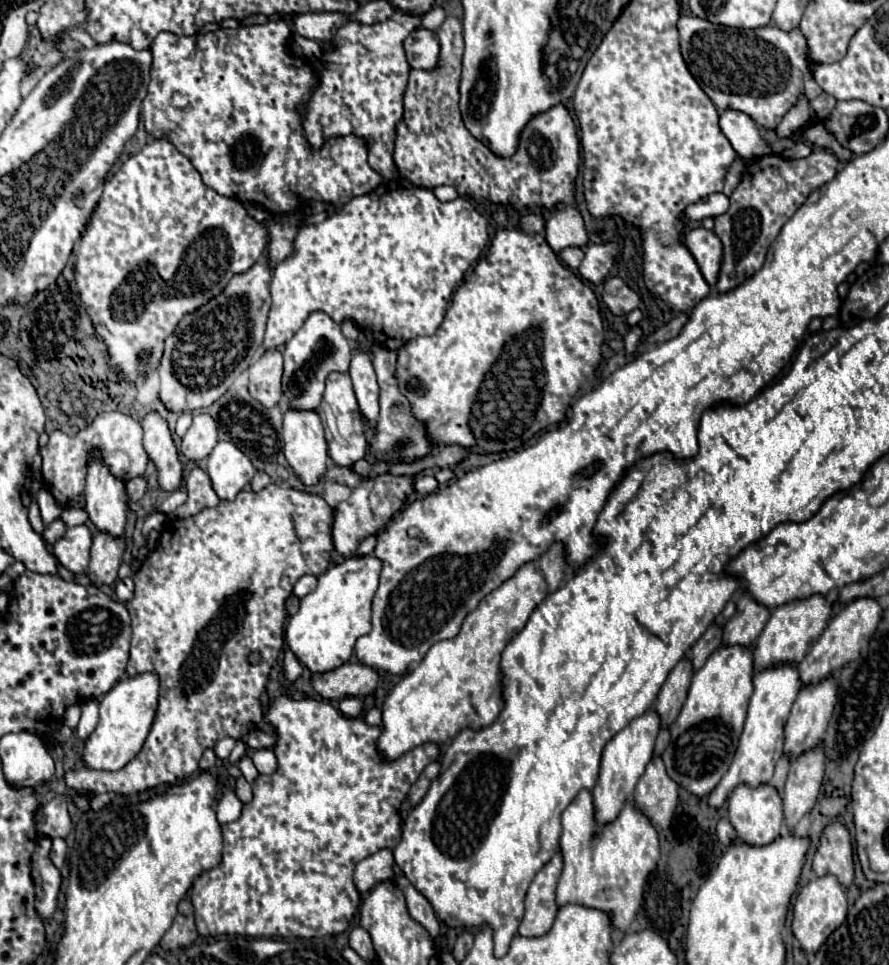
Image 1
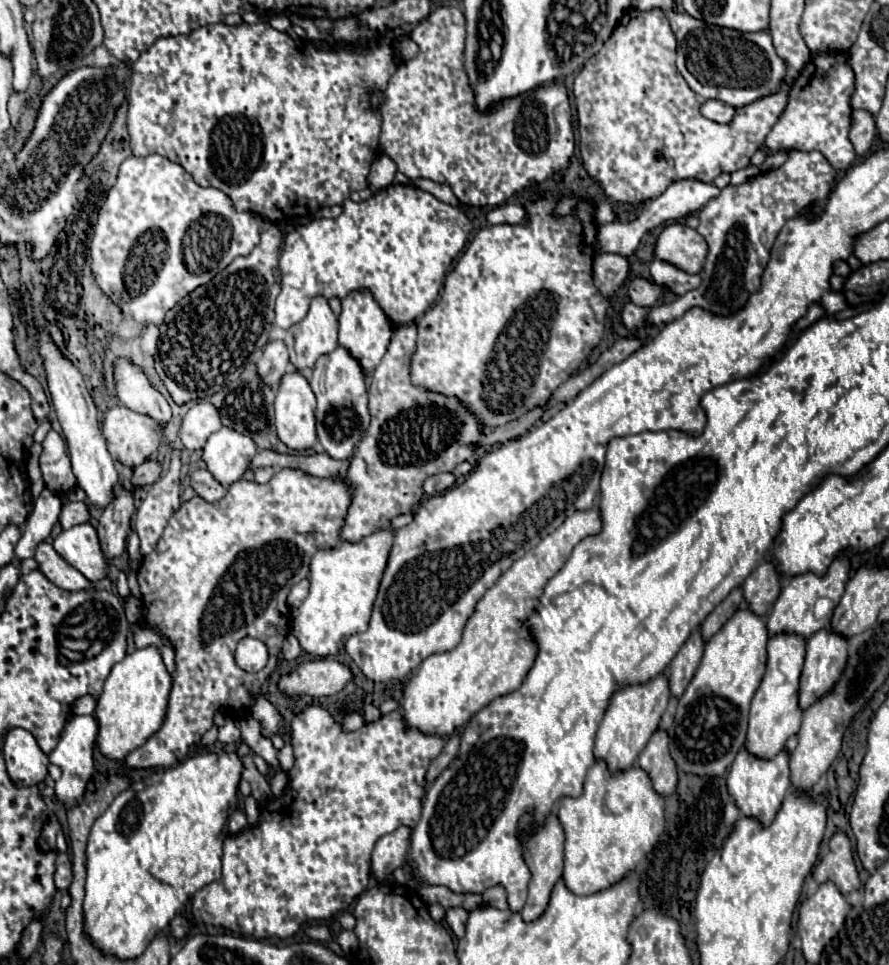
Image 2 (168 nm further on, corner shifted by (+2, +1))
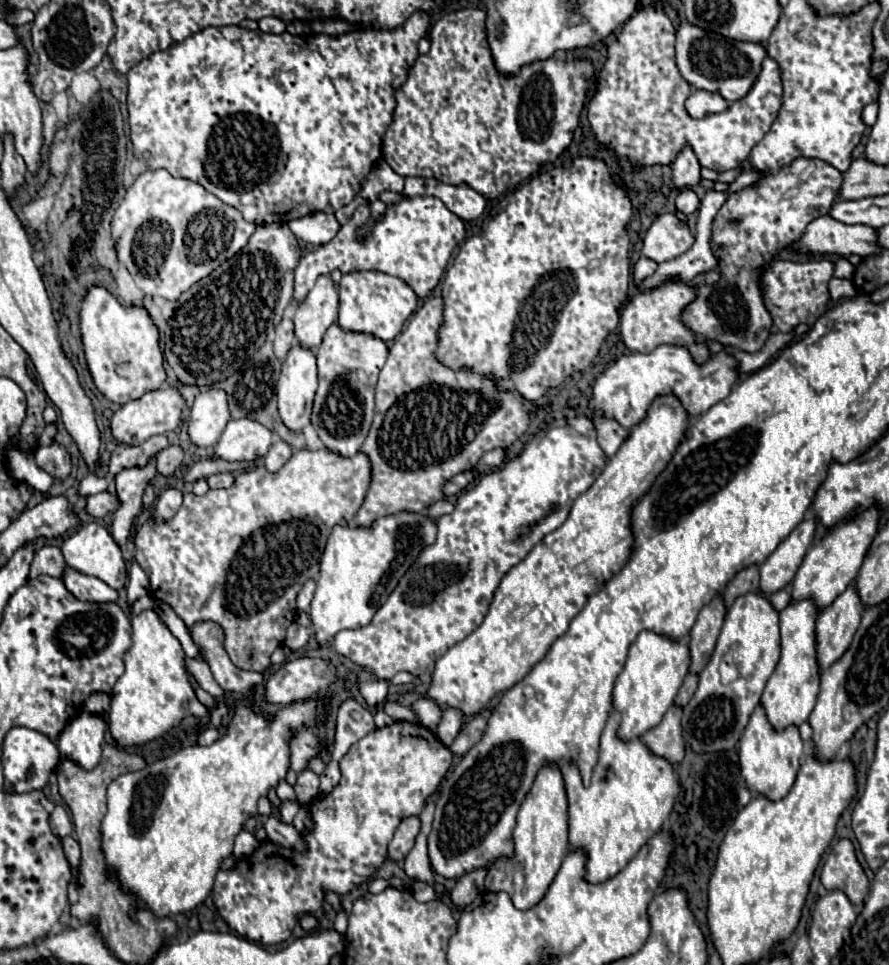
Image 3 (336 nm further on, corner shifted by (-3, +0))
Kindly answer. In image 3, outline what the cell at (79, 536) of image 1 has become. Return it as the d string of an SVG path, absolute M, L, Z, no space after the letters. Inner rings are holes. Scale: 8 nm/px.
M99 522L83 524L75 534L67 536L61 544L61 554L69 568L75 568L77 572L83 572L87 576L95 576L115 590L121 590L127 582L127 566L125 566L123 554L119 550L119 546L115 544L113 536Z

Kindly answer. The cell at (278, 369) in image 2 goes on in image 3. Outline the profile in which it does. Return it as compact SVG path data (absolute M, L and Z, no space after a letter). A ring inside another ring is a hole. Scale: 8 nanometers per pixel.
M283 318L279 324L277 324L277 336L275 336L275 354L277 358L285 358L289 348L293 346L295 342L295 334L293 334L293 320L289 318Z

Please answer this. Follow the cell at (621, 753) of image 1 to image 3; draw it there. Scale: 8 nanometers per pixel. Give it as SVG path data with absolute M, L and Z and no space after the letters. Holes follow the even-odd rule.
M643 630L637 636L637 640L629 648L627 662L613 690L613 706L623 716L619 738L631 740L631 738L643 736L643 732L659 724L659 720L669 710L669 706L673 706L677 690L689 672L689 664L691 664L691 656L689 656L687 640L675 642L651 630Z

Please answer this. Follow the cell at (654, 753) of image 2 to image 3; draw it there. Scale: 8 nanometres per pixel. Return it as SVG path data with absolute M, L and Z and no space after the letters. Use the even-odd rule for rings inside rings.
M673 704L663 720L655 728L647 730L641 738L657 756L663 756L673 764L681 762L685 754L685 744L681 736L681 714L681 706Z

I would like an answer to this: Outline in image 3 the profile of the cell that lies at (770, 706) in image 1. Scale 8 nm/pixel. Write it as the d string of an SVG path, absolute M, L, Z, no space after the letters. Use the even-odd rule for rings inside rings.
M811 598L791 602L785 610L779 612L781 626L781 660L767 680L767 686L761 696L761 704L767 712L769 722L783 730L789 724L803 724L817 700L819 692L819 664L817 664L817 640L815 640L815 620L817 620L817 604Z

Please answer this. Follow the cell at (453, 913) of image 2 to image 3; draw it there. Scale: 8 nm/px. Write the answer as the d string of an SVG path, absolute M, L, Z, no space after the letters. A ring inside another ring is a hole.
M475 868L475 872L467 872L467 876L461 876L457 880L455 888L451 890L451 900L459 910L471 904L471 900L475 900L475 896L483 892L483 880L487 870L489 868Z

